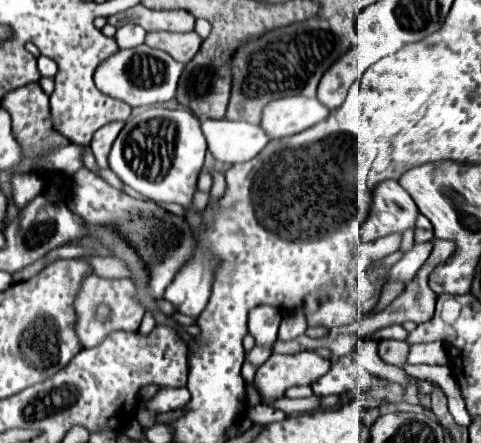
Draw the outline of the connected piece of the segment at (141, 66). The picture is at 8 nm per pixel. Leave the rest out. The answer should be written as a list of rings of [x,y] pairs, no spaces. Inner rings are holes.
[[[140,44],[130,50],[118,50],[114,56],[108,58],[108,62],[102,62],[94,74],[94,82],[100,92],[112,98],[124,100],[132,108],[152,106],[152,104],[162,104],[176,98],[176,88],[178,88],[182,70],[184,70],[184,64],[176,62],[166,52]]]

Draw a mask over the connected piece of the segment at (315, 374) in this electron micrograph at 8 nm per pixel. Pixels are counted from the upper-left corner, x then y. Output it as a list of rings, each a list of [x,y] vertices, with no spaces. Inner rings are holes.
[[[316,352],[272,354],[256,372],[254,382],[262,398],[276,400],[292,386],[312,386],[318,378],[328,374],[332,362],[316,356]]]

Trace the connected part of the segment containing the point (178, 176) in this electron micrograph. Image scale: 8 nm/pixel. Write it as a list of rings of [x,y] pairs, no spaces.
[[[162,106],[146,108],[132,116],[112,144],[108,164],[114,174],[130,188],[156,202],[178,202],[190,208],[196,180],[204,164],[206,138],[200,122],[188,110],[168,110]]]

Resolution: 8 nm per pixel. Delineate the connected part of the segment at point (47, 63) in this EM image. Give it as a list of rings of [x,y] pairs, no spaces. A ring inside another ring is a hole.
[[[42,55],[38,58],[38,70],[40,72],[40,76],[48,76],[48,78],[56,76],[56,72],[58,72],[56,62]]]

